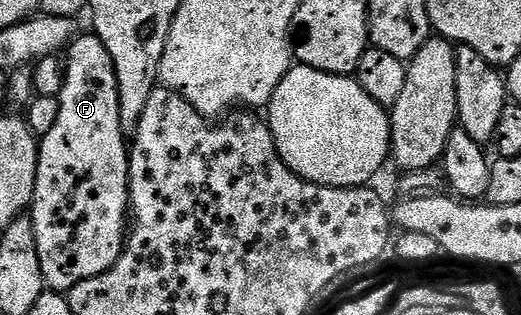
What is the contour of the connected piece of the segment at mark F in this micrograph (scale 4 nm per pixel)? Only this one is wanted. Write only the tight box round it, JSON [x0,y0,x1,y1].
[30,35,130,295]

